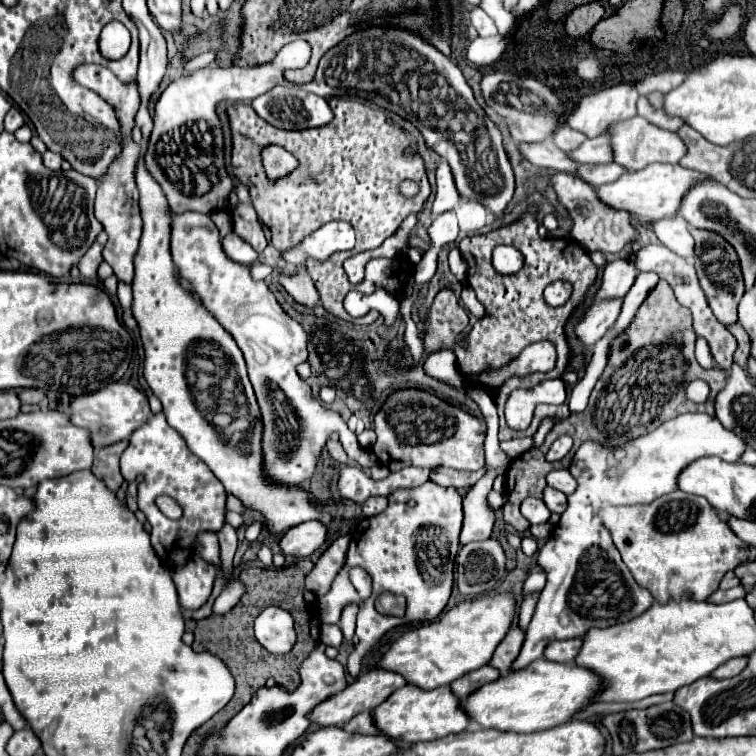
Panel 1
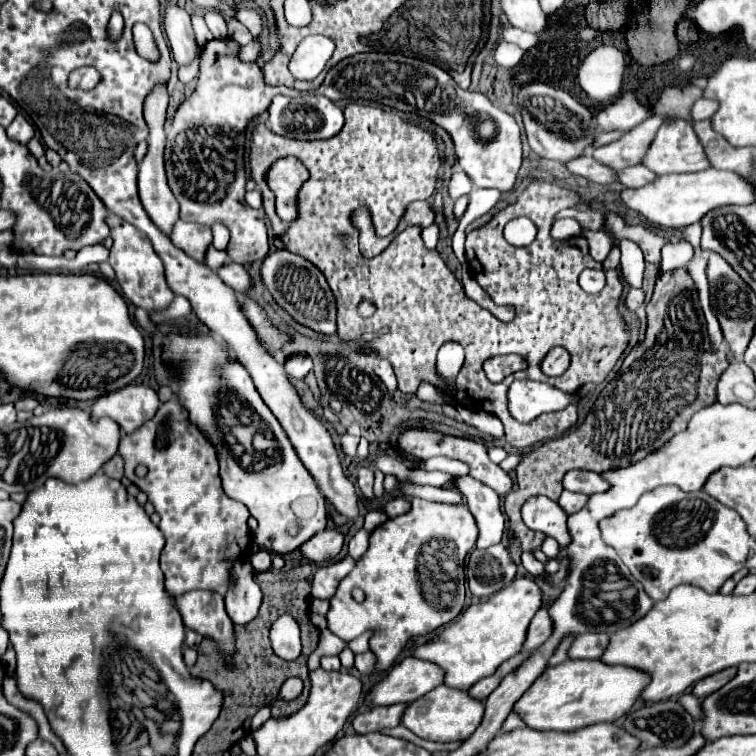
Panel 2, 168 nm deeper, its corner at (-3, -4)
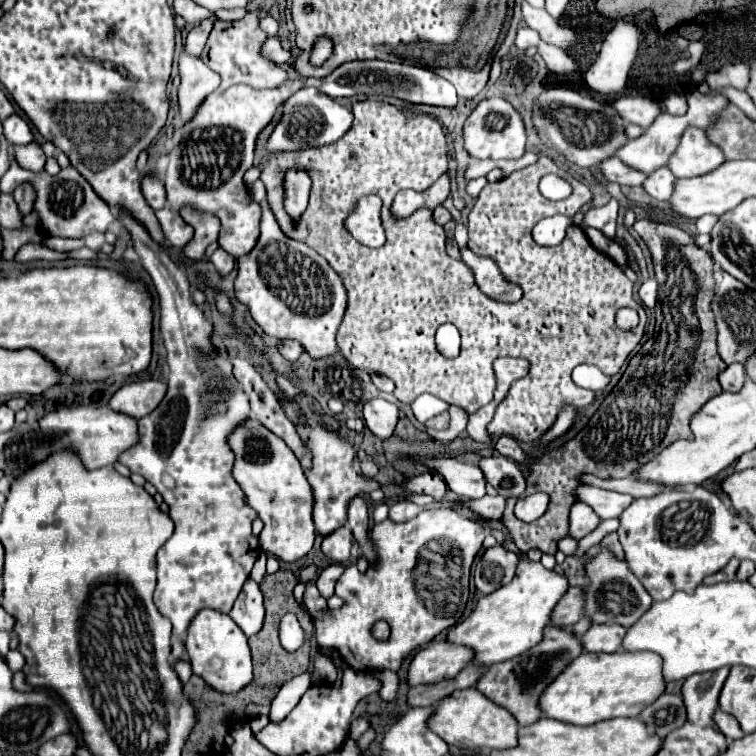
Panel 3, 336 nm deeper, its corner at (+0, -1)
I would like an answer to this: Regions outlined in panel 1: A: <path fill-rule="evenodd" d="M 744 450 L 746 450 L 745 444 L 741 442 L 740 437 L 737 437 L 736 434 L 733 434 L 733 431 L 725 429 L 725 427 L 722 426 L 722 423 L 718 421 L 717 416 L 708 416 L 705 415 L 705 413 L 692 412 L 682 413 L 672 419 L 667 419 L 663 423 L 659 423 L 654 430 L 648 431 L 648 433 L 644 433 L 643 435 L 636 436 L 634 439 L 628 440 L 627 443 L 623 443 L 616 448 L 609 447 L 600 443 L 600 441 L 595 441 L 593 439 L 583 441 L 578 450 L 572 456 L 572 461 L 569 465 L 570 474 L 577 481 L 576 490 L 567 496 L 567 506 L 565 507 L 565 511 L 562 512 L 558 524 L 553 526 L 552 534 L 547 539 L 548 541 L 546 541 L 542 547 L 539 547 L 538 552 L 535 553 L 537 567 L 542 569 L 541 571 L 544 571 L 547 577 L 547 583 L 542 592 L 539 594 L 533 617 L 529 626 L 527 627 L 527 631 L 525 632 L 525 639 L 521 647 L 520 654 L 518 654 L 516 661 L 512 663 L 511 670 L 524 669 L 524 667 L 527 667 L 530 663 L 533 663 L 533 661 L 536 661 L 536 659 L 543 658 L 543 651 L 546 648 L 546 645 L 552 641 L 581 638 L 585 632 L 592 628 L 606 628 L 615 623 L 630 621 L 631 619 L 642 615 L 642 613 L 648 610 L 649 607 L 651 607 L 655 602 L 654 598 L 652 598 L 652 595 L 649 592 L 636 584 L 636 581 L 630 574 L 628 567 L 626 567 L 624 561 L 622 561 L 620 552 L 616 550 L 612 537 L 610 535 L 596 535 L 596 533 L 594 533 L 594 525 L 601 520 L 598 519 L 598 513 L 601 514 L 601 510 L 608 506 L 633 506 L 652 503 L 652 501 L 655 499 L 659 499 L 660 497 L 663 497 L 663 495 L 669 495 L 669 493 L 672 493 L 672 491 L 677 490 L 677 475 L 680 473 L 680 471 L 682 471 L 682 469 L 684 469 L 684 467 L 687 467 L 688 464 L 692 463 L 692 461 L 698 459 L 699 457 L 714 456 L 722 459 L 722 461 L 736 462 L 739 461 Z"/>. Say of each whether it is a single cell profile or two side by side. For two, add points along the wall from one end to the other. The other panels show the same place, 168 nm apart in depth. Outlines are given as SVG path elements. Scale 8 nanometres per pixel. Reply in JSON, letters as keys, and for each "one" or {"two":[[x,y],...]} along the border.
{"A":"one"}

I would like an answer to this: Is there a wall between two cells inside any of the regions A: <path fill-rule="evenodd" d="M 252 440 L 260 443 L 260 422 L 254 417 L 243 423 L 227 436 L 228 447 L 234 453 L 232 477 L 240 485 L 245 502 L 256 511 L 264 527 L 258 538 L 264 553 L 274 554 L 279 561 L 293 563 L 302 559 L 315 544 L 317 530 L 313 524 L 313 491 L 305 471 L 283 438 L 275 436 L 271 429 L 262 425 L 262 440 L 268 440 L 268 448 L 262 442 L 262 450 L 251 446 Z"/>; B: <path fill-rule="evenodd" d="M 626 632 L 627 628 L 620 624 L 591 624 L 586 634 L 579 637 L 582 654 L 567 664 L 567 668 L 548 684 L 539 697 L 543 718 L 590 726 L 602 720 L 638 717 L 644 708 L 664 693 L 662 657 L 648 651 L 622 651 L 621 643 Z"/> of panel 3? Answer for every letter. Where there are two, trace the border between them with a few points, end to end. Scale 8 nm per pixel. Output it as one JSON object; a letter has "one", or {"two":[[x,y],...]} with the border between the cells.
{"A":"one","B":{"two":[[583,651],[602,652],[621,651]]}}

